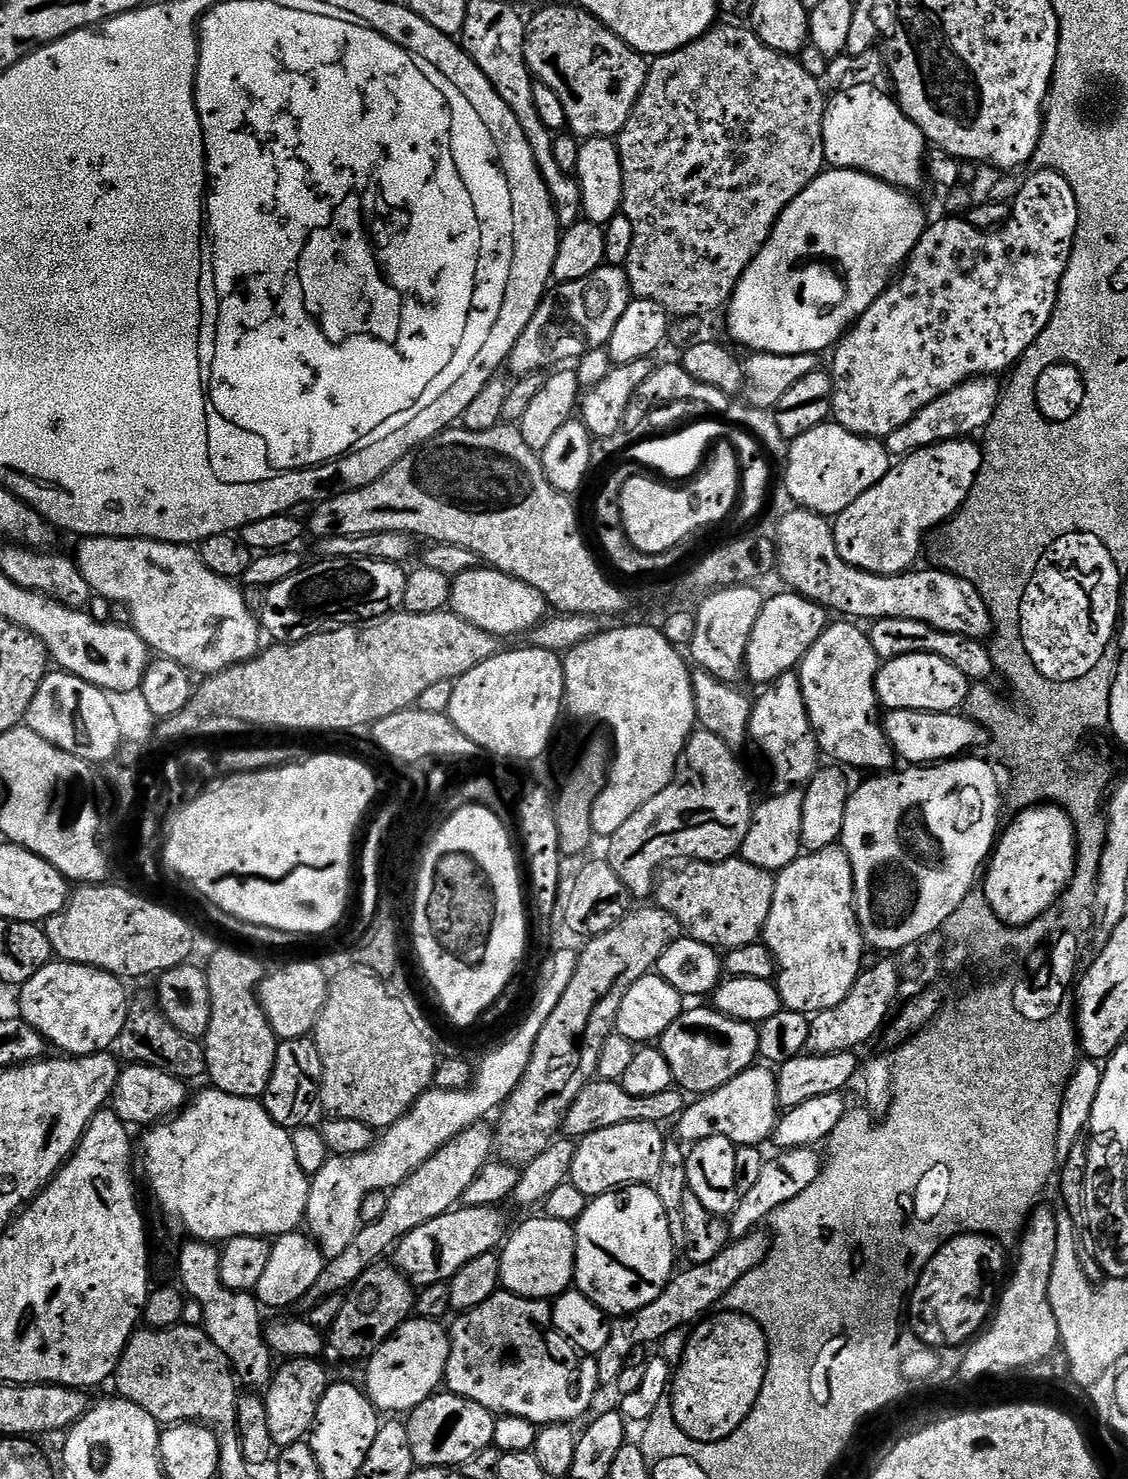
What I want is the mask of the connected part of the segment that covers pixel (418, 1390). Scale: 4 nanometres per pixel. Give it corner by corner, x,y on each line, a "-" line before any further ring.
427,1318
421,1320
421,1324
417,1328
409,1327
395,1337
394,1343
391,1345
391,1348
393,1347
392,1357
389,1360
384,1357
383,1351
379,1351
375,1352
367,1361
368,1388
366,1387
366,1395
381,1413
411,1413
413,1408
429,1400
445,1379
448,1365
452,1359
452,1341
449,1333
446,1328
443,1328
445,1326
443,1323
433,1322

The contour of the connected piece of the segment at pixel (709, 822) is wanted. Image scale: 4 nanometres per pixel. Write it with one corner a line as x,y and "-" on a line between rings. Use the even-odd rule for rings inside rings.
697,731
688,740
682,757
683,763
688,763
682,776
688,781
685,784
674,782
662,790
662,794
650,798
650,802
646,802
646,806
634,813
630,822
625,822
622,830
607,841
607,863
637,901
647,901
644,899
653,895
658,873
668,866
663,864
671,860
719,862
731,860
739,853
750,830
754,807
748,776
740,759
718,734

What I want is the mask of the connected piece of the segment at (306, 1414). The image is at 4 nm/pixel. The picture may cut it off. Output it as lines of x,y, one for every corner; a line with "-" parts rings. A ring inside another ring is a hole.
316,1358
311,1360
285,1359
284,1366
275,1369
272,1383
263,1393
270,1425
270,1438
274,1438
277,1449
283,1450
301,1443
316,1424
318,1408
330,1383
328,1372
319,1364
320,1362

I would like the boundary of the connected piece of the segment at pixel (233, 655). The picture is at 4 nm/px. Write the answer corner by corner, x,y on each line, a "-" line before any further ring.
93,536
81,539
79,543
80,545
77,546
76,552
74,551
74,559
80,568
82,578
86,578
86,582
92,587
93,593
97,597
105,596
106,599
113,600
114,603
128,608
129,614
132,615
131,627
136,629
136,633
146,641
149,649
157,657
178,662
184,668
187,668
189,672
193,674
201,672
201,677
207,678
219,676
228,668
235,668
239,664
247,664
249,660
254,660
261,655
260,636
262,637
262,624
257,613
247,608
244,601
244,592
233,581
214,574
214,570
210,570
210,566
206,566
206,562
202,562
199,551
195,547
187,544
167,544
161,540
116,540
113,536

